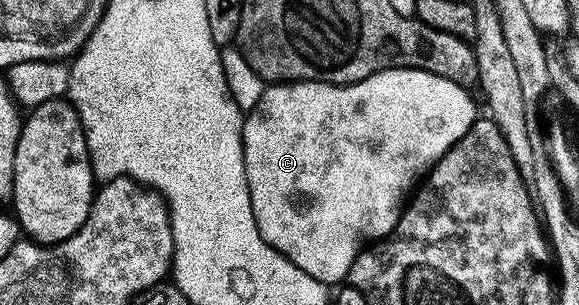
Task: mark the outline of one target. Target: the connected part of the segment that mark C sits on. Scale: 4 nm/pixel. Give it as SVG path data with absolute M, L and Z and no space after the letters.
M386 70L352 86L326 86L324 82L293 82L275 84L268 90L271 91L260 100L259 107L249 114L243 124L243 151L249 192L253 200L253 216L257 220L261 236L275 251L288 258L297 268L301 268L301 272L313 276L313 280L328 288L346 283L351 277L351 269L359 255L368 246L383 241L395 231L421 179L434 170L438 162L474 128L477 121L475 102L467 95L470 93L464 87L424 70Z

